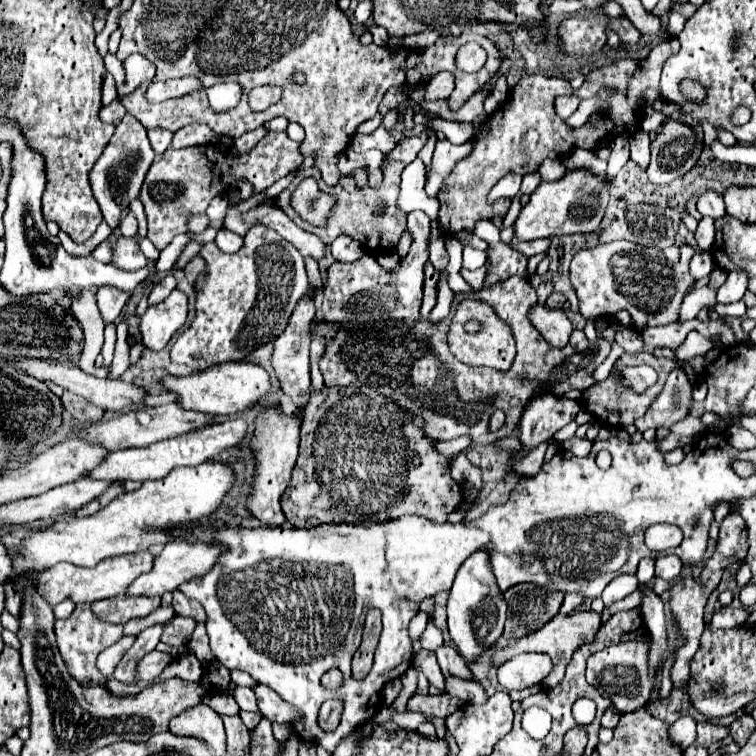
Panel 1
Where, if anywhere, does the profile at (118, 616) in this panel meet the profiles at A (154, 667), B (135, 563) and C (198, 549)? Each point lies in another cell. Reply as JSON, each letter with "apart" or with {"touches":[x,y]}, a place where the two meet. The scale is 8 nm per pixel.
{"A":"apart","B":{"touches":[107,597]},"C":{"touches":[141,596]}}

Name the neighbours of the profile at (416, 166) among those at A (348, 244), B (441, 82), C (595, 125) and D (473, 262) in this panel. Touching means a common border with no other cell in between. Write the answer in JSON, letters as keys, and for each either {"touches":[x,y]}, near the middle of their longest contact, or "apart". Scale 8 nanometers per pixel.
{"A":"apart","B":"apart","C":{"touches":[438,208]},"D":"apart"}

